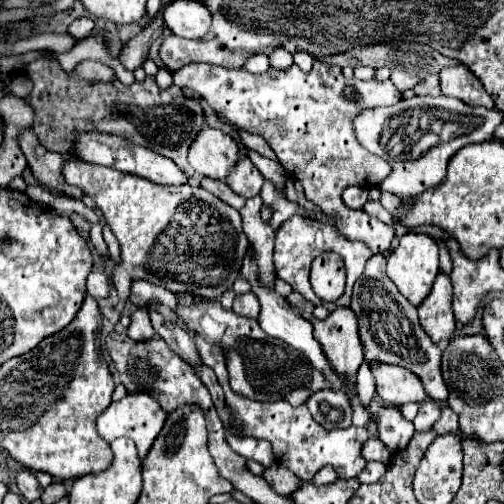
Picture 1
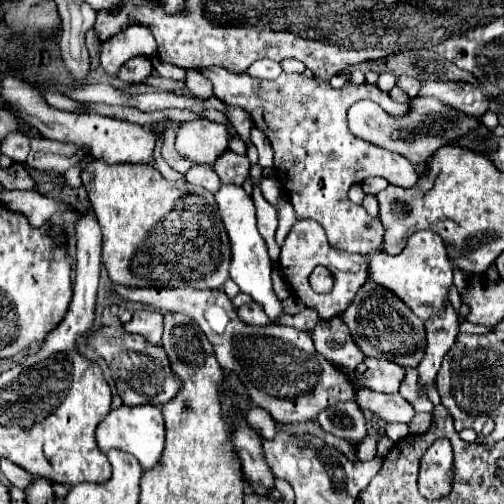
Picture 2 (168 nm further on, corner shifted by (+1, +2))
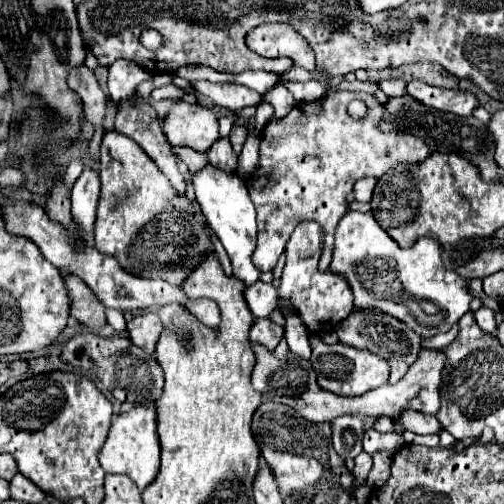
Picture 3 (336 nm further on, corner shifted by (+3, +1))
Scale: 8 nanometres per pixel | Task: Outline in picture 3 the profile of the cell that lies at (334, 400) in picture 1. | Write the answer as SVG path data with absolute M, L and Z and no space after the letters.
M343 415L331 421L333 425L333 447L341 459L355 459L363 447L361 439L365 435L365 425L359 417Z

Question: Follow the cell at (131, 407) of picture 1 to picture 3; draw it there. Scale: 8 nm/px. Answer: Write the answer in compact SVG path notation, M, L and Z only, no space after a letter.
M139 405L129 413L113 417L109 437L99 453L99 461L105 473L127 475L143 491L151 485L159 473L159 437L157 437L157 413L153 405Z

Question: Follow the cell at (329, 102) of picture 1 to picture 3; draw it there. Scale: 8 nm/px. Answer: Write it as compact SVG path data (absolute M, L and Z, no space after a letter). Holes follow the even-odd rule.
M343 91L343 93L331 93L319 101L301 103L293 107L293 111L281 121L271 121L265 125L261 147L259 147L259 163L257 163L255 173L247 179L249 195L257 209L257 225L259 225L257 247L253 251L253 263L255 267L259 267L261 273L271 271L277 265L277 259L285 251L289 237L301 221L317 221L321 225L323 235L325 235L321 271L327 271L331 263L331 253L333 253L333 233L341 217L347 213L345 197L353 189L355 181L364 177L378 179L397 163L403 163L403 161L419 163L429 157L431 151L423 143L423 139L413 137L409 133L381 133L375 127L381 121L381 115L383 115L383 107L373 95ZM351 99L363 101L369 109L369 113L359 121L347 115L347 103L351 103Z

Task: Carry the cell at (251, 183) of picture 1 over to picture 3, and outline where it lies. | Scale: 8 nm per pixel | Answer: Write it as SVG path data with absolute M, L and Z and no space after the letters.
M221 137L217 139L211 149L207 151L209 163L223 169L225 173L235 173L237 171L237 155L229 143L229 137Z

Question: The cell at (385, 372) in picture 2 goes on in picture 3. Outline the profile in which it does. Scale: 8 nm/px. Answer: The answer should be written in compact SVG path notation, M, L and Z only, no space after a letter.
M311 335L309 341L311 341L311 349L313 349L311 365L317 375L319 387L323 387L325 391L331 391L331 393L343 395L343 397L357 397L357 395L363 395L363 393L387 383L389 365L379 355L373 355L369 351L361 351L355 347L347 347L343 343L327 345L321 341L319 335Z

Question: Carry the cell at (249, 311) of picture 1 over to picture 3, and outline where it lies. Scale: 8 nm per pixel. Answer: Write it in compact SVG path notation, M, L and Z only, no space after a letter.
M255 319L255 325L251 327L251 343L269 347L273 351L285 335L285 329L275 325L271 319Z

